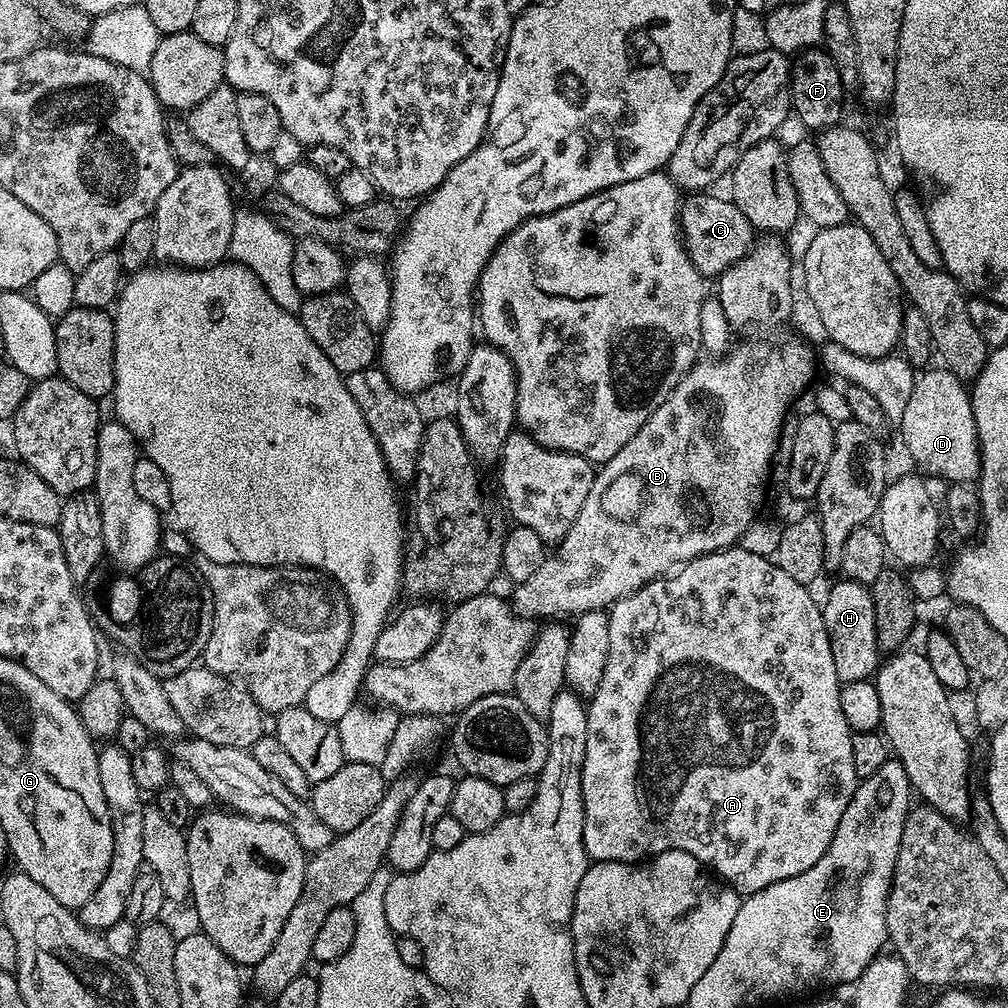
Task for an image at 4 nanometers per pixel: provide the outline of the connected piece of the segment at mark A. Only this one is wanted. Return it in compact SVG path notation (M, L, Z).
M741 546L723 548L720 552L711 552L688 561L687 564L677 567L671 574L665 574L659 580L651 580L634 590L628 596L623 596L618 603L607 609L608 629L610 630L610 654L606 654L606 668L602 670L602 680L598 682L598 690L587 701L588 725L586 726L586 758L582 762L582 802L584 803L584 849L589 861L595 862L633 862L643 861L645 858L657 856L667 848L677 848L683 852L694 854L719 879L729 883L741 894L751 894L758 890L766 890L774 882L782 882L786 878L794 878L802 874L802 870L810 870L822 854L830 846L834 838L834 830L838 830L838 822L842 818L842 810L850 802L858 783L854 770L854 746L852 745L853 730L846 726L846 717L842 715L842 702L840 701L840 686L842 681L838 678L838 670L834 670L834 654L830 654L830 638L826 634L826 622L821 605L811 596L809 585L794 582L786 570L777 566L775 559L767 555L751 553Z

